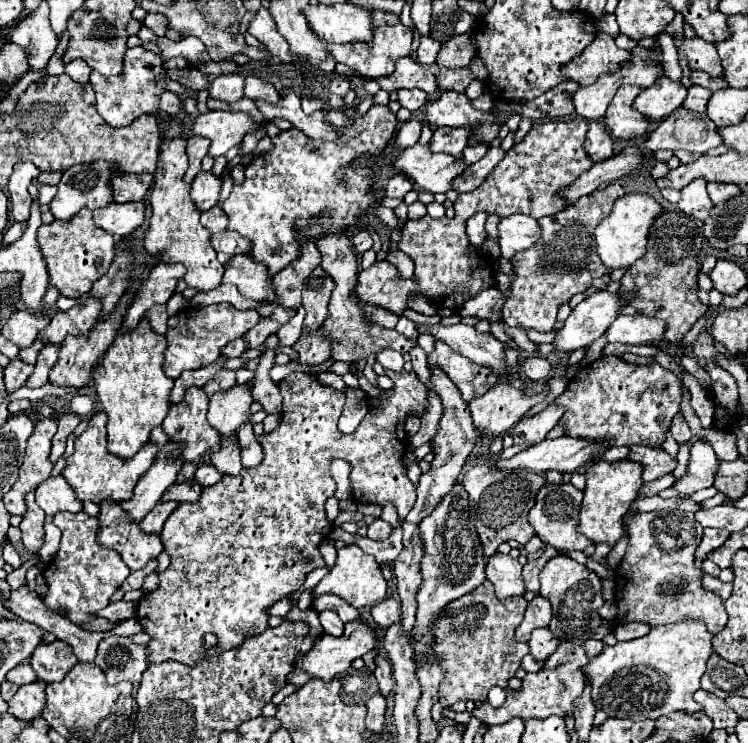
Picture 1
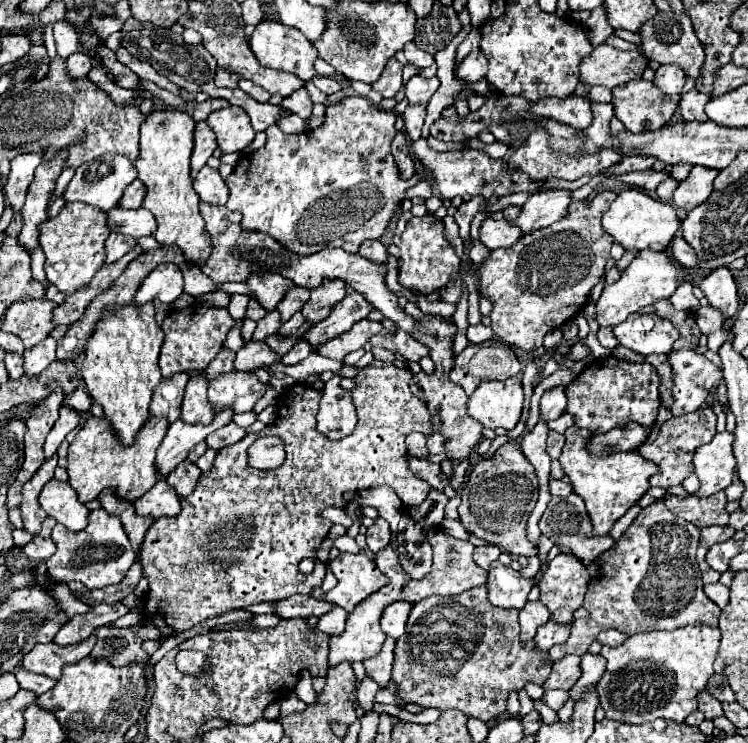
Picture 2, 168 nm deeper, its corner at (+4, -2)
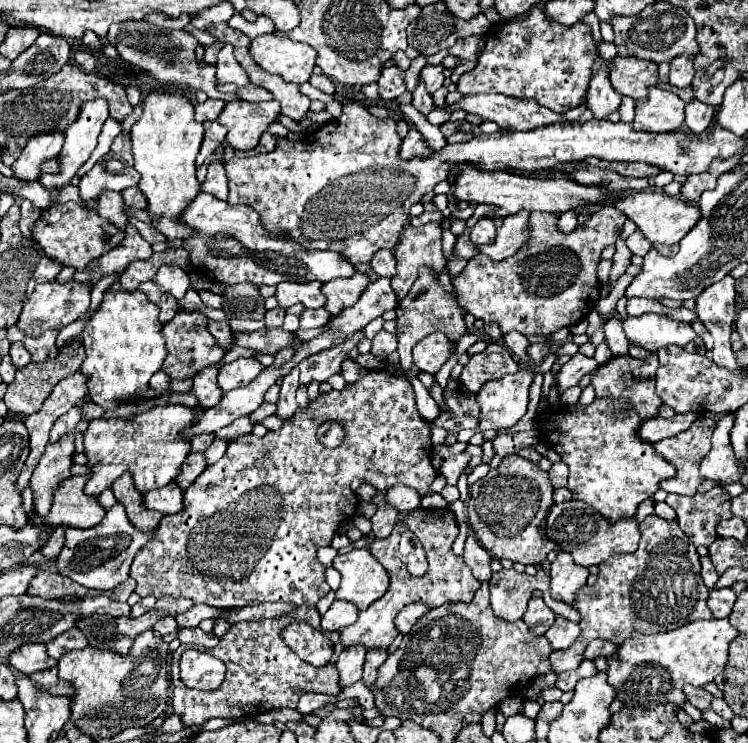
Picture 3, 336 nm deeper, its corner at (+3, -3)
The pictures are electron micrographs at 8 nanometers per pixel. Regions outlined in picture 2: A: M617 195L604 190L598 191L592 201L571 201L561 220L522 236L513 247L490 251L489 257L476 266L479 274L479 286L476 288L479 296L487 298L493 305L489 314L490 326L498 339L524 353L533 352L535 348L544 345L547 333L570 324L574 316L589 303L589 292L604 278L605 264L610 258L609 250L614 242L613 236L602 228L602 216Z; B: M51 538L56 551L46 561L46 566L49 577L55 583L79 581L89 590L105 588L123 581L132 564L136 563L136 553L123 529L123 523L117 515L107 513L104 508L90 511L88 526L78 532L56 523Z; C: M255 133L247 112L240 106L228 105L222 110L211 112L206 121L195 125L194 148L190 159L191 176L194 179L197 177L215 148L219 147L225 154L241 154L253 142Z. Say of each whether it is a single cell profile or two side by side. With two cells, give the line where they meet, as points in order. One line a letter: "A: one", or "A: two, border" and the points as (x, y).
A: one
B: one
C: two, border (206, 120), (206, 123), (215, 134), (218, 146)

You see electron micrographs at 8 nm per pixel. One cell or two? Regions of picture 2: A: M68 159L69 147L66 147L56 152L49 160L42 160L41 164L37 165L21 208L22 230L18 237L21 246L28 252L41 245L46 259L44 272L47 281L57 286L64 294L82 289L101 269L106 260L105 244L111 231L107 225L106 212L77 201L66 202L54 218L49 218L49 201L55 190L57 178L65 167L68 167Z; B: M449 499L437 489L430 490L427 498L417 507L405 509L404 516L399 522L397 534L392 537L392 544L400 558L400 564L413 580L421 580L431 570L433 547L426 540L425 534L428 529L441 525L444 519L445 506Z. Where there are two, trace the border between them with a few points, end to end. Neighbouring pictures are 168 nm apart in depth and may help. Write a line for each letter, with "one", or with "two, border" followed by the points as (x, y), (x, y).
A: two, border (48, 218), (37, 227), (39, 245)
B: one

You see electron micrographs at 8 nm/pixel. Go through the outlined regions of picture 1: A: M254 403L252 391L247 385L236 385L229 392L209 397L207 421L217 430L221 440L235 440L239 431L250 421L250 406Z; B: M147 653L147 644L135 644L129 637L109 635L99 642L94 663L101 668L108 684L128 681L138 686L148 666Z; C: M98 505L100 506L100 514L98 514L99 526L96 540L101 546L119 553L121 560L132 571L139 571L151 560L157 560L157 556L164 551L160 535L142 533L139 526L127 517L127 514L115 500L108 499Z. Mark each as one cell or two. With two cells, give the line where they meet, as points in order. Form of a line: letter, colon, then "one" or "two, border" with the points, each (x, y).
A: one
B: one
C: one

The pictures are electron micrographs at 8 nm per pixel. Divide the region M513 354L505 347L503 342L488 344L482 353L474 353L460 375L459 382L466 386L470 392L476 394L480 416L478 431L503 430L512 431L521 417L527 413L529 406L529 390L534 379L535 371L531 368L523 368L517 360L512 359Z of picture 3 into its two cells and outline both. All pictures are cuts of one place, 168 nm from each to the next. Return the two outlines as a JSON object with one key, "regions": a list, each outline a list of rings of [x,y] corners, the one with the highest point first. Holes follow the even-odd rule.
{"regions":[[[[490,341],[482,353],[474,353],[470,357],[468,364],[463,367],[459,382],[477,394],[485,383],[521,369],[519,362],[512,357],[513,354],[503,342]]],[[[531,368],[519,369],[516,373],[503,375],[499,379],[494,379],[485,383],[476,394],[478,406],[480,406],[480,416],[478,422],[478,431],[503,430],[504,432],[512,431],[512,428],[518,424],[521,417],[527,413],[529,406],[529,390],[534,379],[535,371]]]]}

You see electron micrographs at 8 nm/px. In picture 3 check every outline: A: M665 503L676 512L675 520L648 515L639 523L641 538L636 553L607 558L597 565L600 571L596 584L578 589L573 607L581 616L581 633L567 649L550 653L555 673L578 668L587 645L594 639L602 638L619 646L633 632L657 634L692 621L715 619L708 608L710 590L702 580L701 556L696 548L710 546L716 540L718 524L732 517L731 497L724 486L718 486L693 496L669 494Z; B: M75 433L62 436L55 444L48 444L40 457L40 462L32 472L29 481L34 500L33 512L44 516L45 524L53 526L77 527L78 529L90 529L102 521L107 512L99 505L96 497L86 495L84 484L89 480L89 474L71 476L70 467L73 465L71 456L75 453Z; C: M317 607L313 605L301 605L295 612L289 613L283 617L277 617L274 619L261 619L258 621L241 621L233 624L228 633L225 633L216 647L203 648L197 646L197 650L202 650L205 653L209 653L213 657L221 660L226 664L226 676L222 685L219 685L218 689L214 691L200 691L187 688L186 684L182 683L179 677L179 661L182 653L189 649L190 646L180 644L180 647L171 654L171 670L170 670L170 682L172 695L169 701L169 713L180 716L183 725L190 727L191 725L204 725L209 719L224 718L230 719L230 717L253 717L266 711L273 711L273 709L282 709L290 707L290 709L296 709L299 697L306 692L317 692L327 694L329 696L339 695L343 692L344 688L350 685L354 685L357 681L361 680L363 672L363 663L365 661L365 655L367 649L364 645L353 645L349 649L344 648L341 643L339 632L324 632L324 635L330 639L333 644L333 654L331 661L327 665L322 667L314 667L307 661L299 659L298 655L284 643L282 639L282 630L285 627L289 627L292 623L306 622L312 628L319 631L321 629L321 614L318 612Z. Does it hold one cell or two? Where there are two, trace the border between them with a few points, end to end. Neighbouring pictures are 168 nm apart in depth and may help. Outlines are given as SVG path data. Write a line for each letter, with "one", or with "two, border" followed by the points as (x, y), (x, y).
A: two, border (675, 519), (682, 531), (696, 546)
B: two, border (71, 476), (63, 479), (52, 491), (50, 507), (45, 516)
C: two, border (344, 648), (334, 664), (338, 675), (338, 684), (343, 689)

